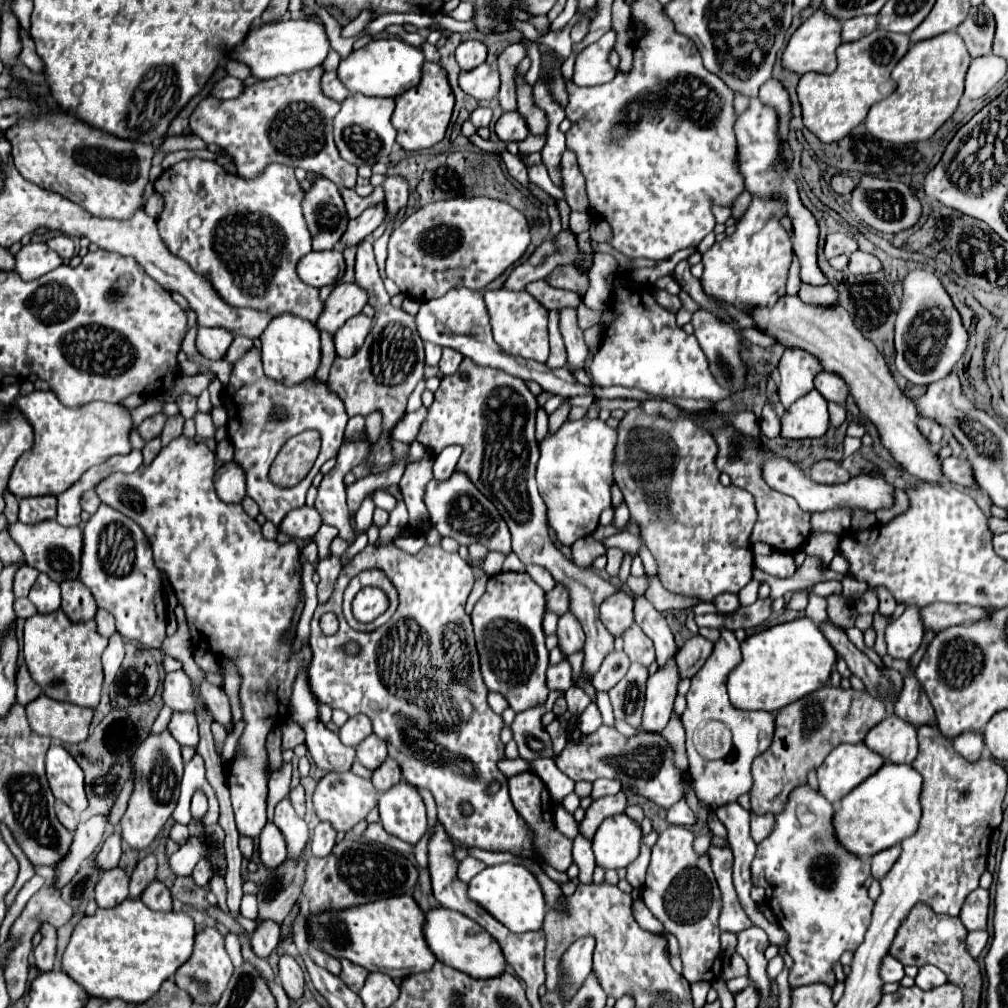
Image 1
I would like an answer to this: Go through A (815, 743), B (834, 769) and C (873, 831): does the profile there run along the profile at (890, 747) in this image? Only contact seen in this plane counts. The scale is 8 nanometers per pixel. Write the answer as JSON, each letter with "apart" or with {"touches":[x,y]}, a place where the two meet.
{"A":{"touches":[873,726]},"B":{"touches":[873,751]},"C":{"touches":[897,763]}}

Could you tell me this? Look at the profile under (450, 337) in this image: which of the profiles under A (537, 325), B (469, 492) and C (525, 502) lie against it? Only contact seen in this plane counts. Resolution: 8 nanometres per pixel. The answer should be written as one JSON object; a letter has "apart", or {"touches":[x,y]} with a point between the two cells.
{"A":{"touches":[497,342]},"B":"apart","C":{"touches":[494,367]}}

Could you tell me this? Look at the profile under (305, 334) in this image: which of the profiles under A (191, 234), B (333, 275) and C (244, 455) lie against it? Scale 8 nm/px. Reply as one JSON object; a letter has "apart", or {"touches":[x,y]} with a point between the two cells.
{"A":{"touches":[295,316]},"B":"apart","C":{"touches":[278,380]}}

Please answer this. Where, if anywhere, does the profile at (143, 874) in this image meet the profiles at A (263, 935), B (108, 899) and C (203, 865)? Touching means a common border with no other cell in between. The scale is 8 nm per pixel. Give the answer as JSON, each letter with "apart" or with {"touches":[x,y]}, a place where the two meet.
{"A":"apart","B":{"touches":[128,887]},"C":"apart"}

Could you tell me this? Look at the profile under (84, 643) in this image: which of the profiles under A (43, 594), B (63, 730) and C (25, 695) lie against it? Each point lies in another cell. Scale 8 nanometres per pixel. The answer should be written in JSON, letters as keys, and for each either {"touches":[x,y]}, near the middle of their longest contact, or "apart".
{"A":{"touches":[48,612]},"B":{"touches":[67,701]},"C":{"touches":[32,678]}}

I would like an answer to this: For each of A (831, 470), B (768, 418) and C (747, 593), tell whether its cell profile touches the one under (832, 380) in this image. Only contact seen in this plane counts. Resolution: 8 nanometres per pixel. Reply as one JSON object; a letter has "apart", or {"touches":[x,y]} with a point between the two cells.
{"A":"apart","B":"apart","C":"apart"}

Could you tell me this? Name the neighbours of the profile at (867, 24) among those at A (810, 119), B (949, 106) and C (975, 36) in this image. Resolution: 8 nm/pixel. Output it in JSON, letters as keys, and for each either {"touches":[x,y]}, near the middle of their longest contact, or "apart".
{"A":{"touches":[859,38]},"B":"apart","C":"apart"}

